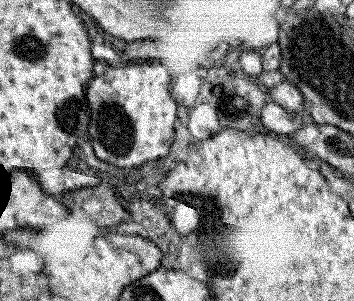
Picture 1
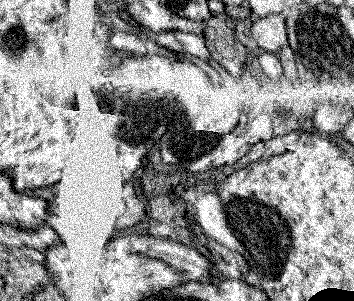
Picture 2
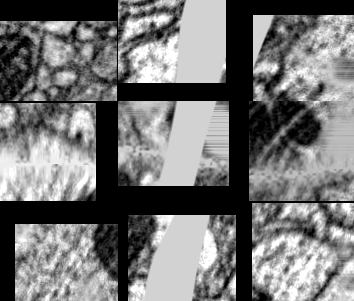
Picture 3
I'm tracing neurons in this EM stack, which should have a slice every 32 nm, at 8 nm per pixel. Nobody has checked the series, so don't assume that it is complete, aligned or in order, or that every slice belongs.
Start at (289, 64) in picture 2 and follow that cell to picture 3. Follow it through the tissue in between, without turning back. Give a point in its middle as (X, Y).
(43, 75)

